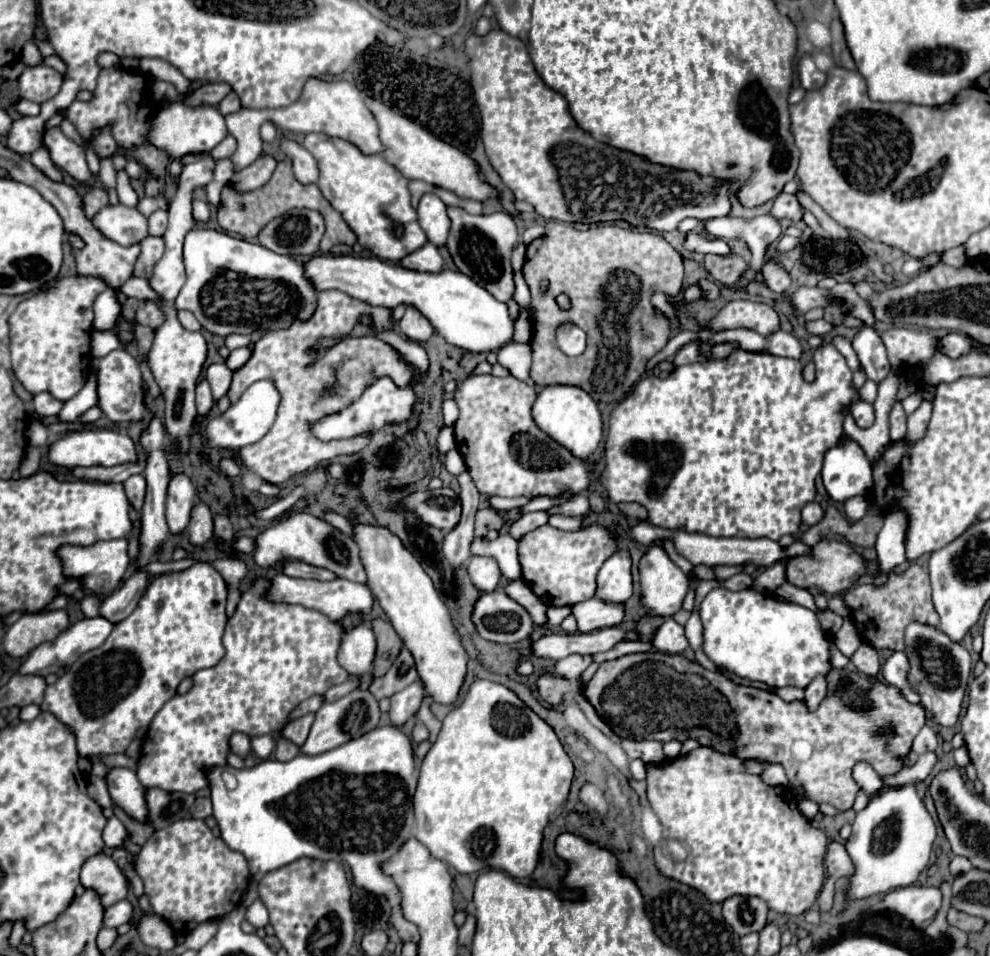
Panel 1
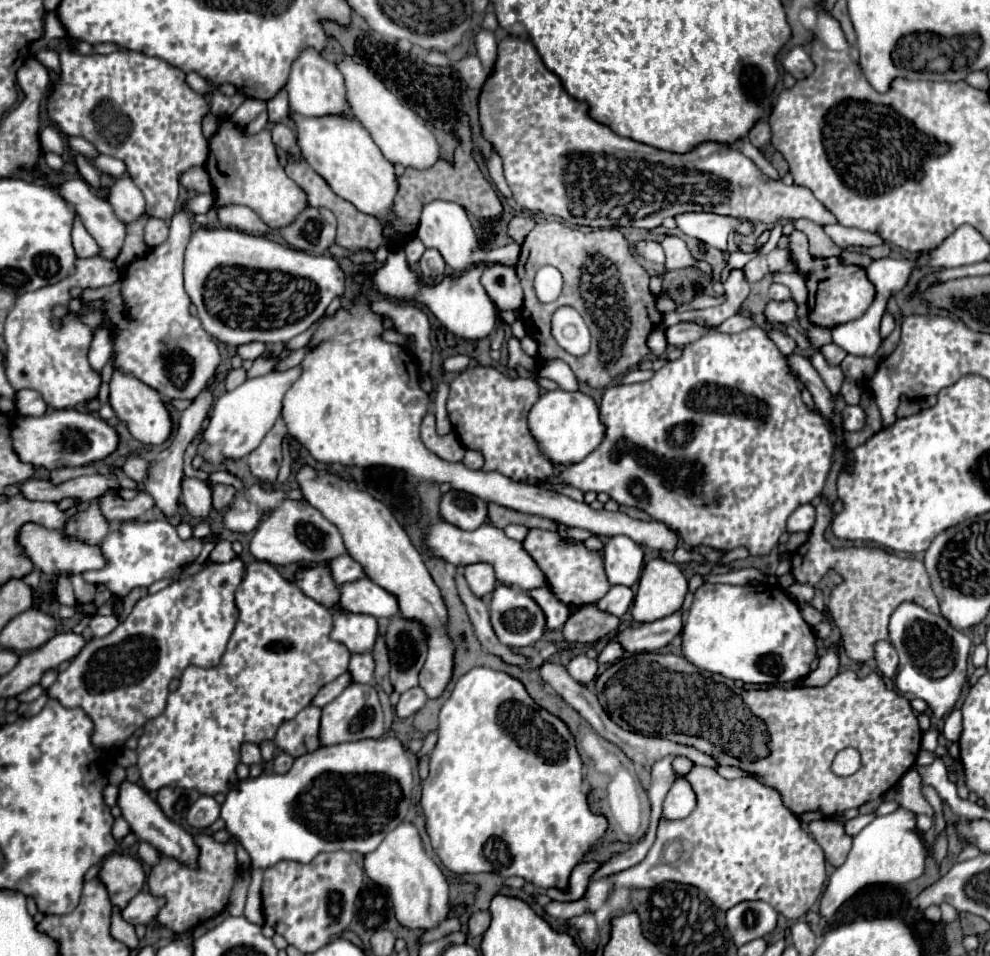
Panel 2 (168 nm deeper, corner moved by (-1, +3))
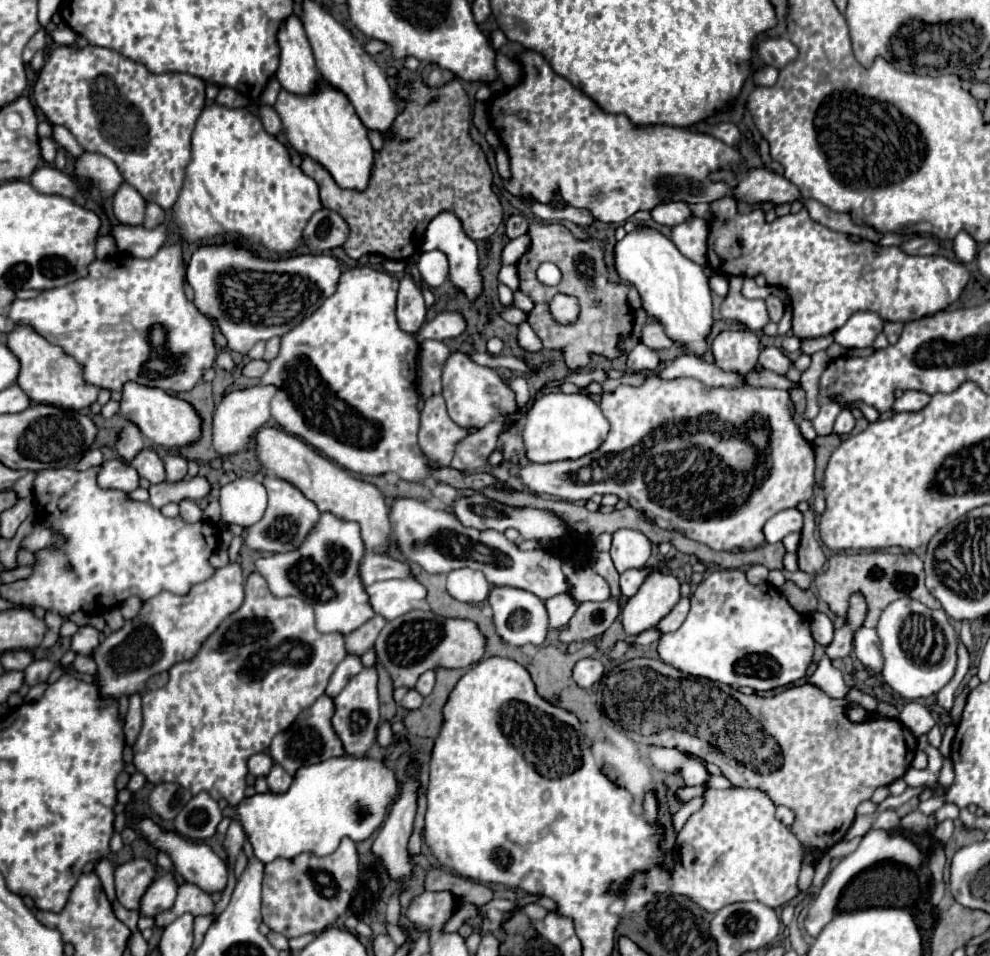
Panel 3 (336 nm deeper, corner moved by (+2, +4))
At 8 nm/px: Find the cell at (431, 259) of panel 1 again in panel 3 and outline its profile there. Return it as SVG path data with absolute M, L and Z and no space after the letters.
M431 250L431 252L423 252L419 256L419 272L421 278L429 284L429 286L441 286L443 280L449 274L449 266L447 266L447 258L443 252L439 250Z

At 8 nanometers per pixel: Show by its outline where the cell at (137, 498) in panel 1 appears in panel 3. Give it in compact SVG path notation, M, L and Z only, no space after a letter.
M127 424L127 426L123 428L123 432L121 432L121 436L119 436L115 448L117 448L117 454L119 454L125 462L131 462L131 460L143 450L143 446L145 446L145 440L143 440L139 428L133 426L133 424Z

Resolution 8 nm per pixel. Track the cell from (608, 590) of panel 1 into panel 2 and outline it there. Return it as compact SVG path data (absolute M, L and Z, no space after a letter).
M614 535L604 547L604 569L612 585L632 587L642 573L644 551L626 535Z

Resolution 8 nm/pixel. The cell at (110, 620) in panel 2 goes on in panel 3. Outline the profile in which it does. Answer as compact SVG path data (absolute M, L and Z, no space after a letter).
M81 626L75 636L71 638L71 648L77 652L77 654L91 654L91 650L99 644L99 638L101 638L101 632L93 626Z

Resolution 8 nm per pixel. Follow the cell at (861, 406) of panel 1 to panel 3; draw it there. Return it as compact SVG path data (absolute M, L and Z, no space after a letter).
M843 410L839 416L837 416L837 420L835 420L835 432L837 434L841 434L841 436L845 436L845 434L849 434L851 430L853 430L853 426L855 426L855 418L853 418L853 414L849 412L849 410Z

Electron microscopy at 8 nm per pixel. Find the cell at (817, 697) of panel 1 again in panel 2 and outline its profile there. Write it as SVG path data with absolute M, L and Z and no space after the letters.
M832 645L826 649L826 653L820 657L820 665L816 671L812 671L808 677L806 677L806 685L810 687L818 687L818 685L826 685L836 673L838 673L838 667L840 667L840 649L838 645Z

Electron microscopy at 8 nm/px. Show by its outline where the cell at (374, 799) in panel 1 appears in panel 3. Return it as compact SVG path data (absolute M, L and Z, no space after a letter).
M335 756L323 760L319 764L303 766L295 772L293 782L287 792L263 792L243 798L237 806L227 808L227 816L237 820L243 826L245 836L249 838L255 858L263 864L269 864L277 858L295 858L303 852L311 852L315 856L327 856L335 852L341 838L351 838L353 842L363 842L373 836L373 832L383 824L387 818L389 806L399 792L395 770L391 770L383 760L369 758L369 756Z

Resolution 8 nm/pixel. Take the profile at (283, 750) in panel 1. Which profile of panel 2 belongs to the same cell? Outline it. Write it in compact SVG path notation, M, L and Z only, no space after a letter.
M278 753L274 757L274 773L288 773L292 763L294 763L294 757L290 757L288 753Z

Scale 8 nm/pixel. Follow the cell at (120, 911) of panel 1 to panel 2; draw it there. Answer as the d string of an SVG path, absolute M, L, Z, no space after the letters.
M138 893L126 909L122 909L122 917L132 925L150 925L158 911L164 907L166 899L156 897L152 893Z

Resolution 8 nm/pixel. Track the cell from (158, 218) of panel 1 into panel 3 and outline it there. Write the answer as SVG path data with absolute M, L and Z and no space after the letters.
M57 46L33 88L33 96L53 126L65 126L85 152L99 152L113 160L123 178L139 190L145 202L169 210L183 186L185 168L191 162L191 134L205 106L205 82L183 72L153 74L143 64L101 46Z

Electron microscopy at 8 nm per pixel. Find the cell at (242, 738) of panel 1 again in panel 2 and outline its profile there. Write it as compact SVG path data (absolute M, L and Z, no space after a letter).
M254 743L242 745L242 763L246 763L246 765L260 765L262 763L260 747L254 745Z

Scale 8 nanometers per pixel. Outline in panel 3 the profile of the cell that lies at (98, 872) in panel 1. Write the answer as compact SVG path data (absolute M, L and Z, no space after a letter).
M133 858L115 868L115 890L117 900L127 910L139 908L139 898L147 890L155 876L155 866L145 858Z

